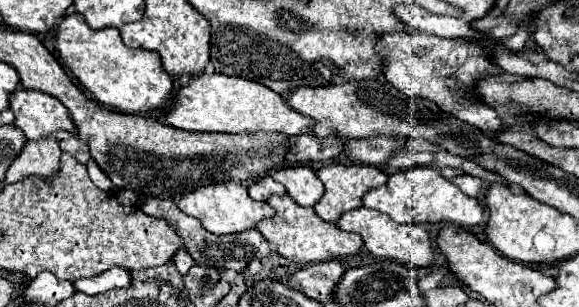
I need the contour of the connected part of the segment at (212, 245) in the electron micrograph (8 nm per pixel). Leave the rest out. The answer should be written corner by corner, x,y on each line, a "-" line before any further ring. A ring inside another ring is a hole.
148,197
145,200
140,199
139,208
143,208
149,216
157,216
157,218
165,218
171,226
175,226
179,230
179,234
183,236
183,242
185,242
185,248
181,248
175,256
173,256
173,264
177,266
177,270
181,274
187,274
189,268
197,262
197,264
205,264
205,266
213,266
217,268
231,268
235,272
241,272
243,268
247,268
247,264
253,260
253,258
265,258
269,256
269,242
265,242
265,238
261,238
261,234
257,234
257,230
245,230
245,232
237,232
237,234
225,234
225,236
217,236
207,232
201,222
193,216
187,216
183,214
173,200
161,200
157,197
-
195,260
195,262
193,262

